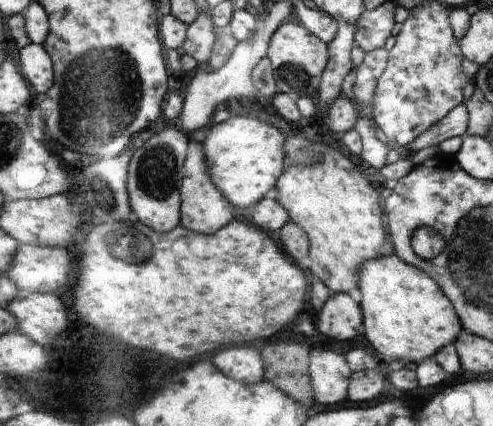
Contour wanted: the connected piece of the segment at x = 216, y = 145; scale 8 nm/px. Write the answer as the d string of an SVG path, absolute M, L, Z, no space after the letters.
M233 115L228 121L212 127L204 143L209 170L235 206L253 206L264 198L264 193L276 187L286 167L285 138L278 128L248 116Z

